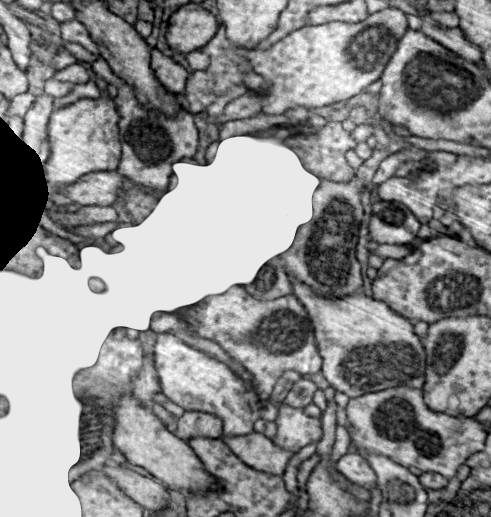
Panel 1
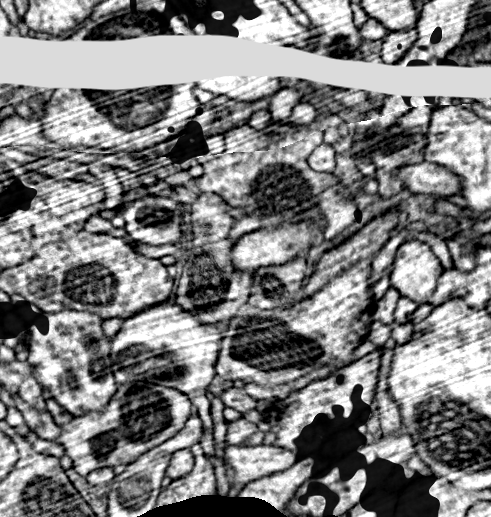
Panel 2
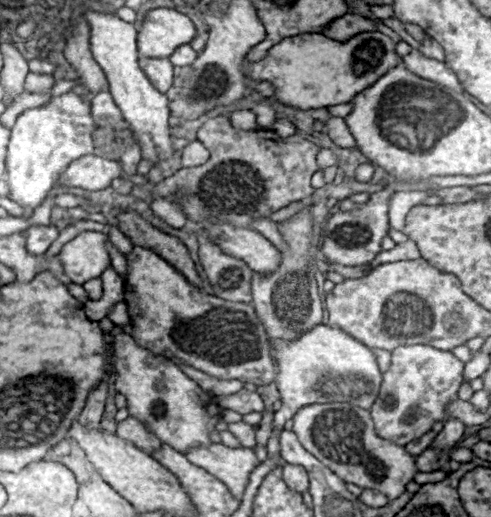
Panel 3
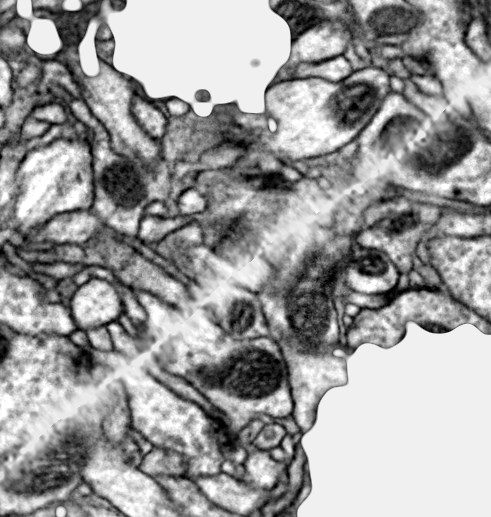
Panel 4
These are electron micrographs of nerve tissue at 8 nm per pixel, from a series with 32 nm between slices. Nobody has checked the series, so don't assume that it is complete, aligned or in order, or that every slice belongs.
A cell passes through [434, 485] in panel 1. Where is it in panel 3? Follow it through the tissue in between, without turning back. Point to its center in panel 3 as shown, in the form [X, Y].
[373, 499]

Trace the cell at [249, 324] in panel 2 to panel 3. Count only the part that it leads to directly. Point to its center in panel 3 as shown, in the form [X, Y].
[223, 340]

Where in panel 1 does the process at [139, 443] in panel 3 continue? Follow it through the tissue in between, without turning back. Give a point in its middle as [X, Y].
[191, 425]

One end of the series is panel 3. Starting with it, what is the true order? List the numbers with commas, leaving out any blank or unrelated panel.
3, 2, 4, 1

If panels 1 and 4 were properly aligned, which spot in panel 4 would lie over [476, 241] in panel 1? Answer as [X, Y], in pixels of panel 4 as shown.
[455, 295]

